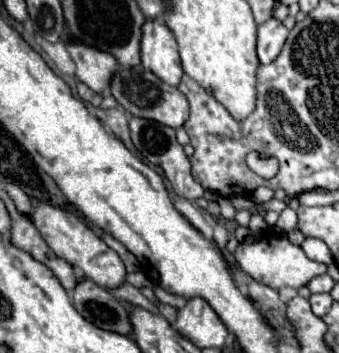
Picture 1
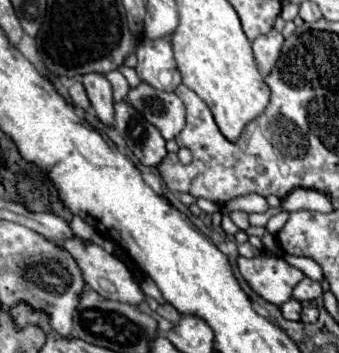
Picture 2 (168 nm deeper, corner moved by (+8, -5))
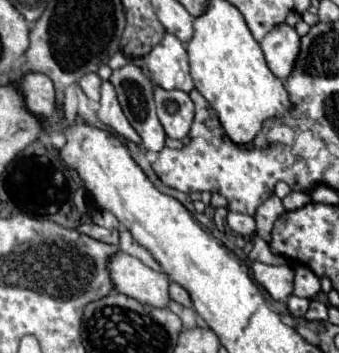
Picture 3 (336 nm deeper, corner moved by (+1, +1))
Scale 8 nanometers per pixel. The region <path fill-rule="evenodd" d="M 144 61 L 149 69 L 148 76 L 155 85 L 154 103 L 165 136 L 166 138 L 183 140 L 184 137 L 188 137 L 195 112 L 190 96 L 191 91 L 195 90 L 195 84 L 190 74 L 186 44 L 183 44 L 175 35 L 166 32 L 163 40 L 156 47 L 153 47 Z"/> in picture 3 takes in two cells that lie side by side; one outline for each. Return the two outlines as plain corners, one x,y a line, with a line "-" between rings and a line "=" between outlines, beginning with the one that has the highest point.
166,32
163,40
145,57
149,78
156,87
191,94
195,84
190,74
186,44
=
155,86
154,103
166,138
183,140
188,137
195,112
190,94
178,90
167,91

